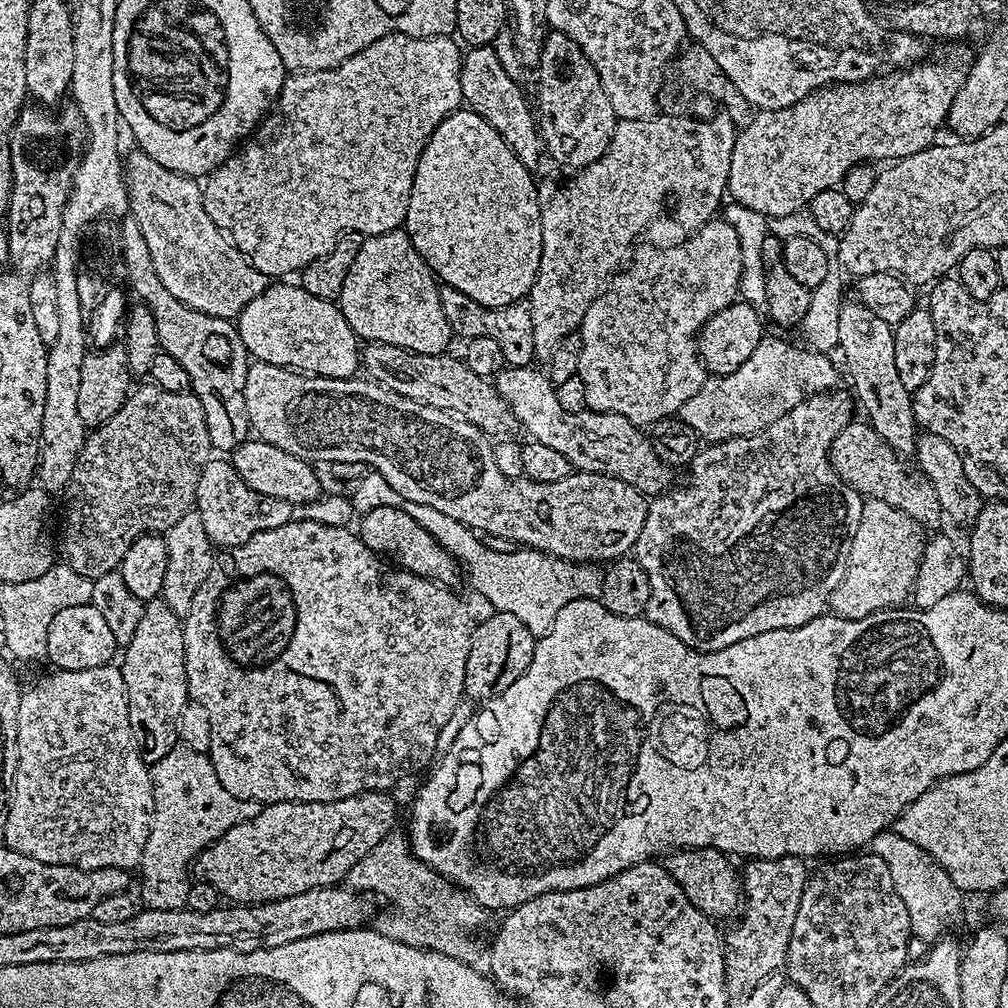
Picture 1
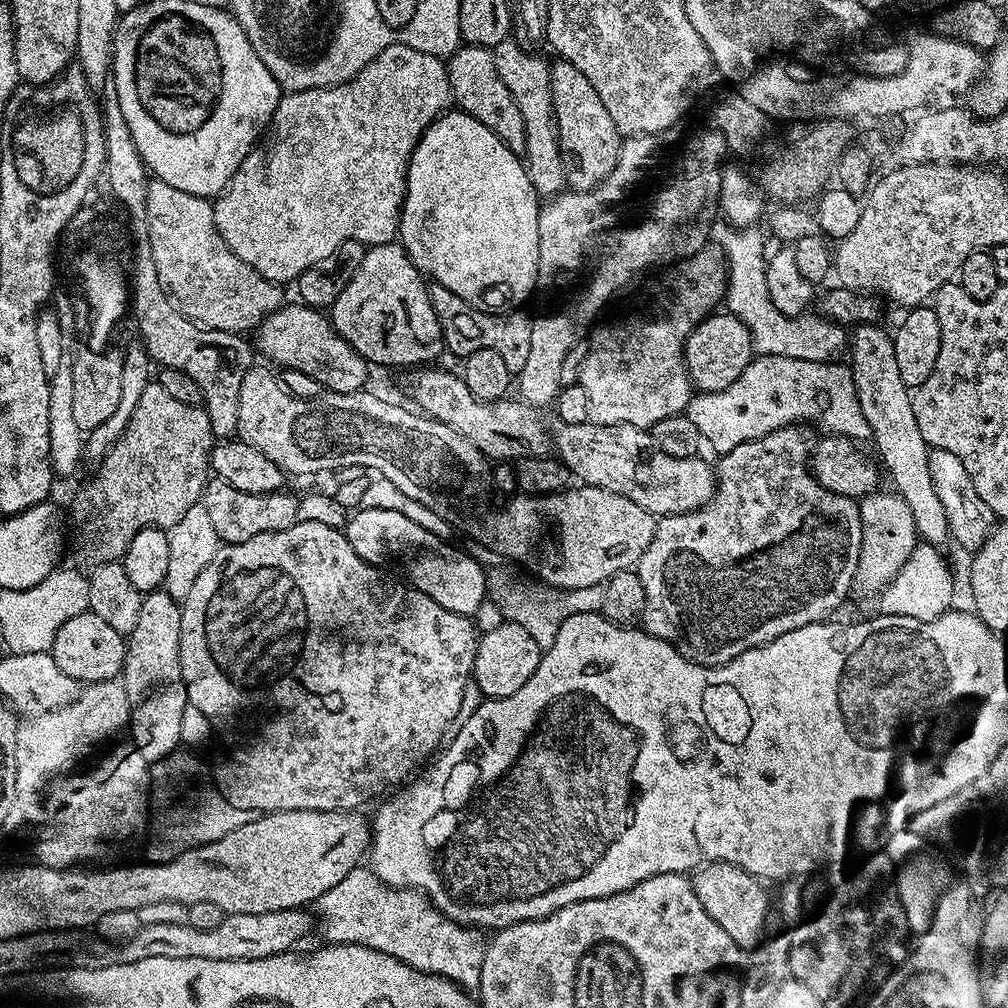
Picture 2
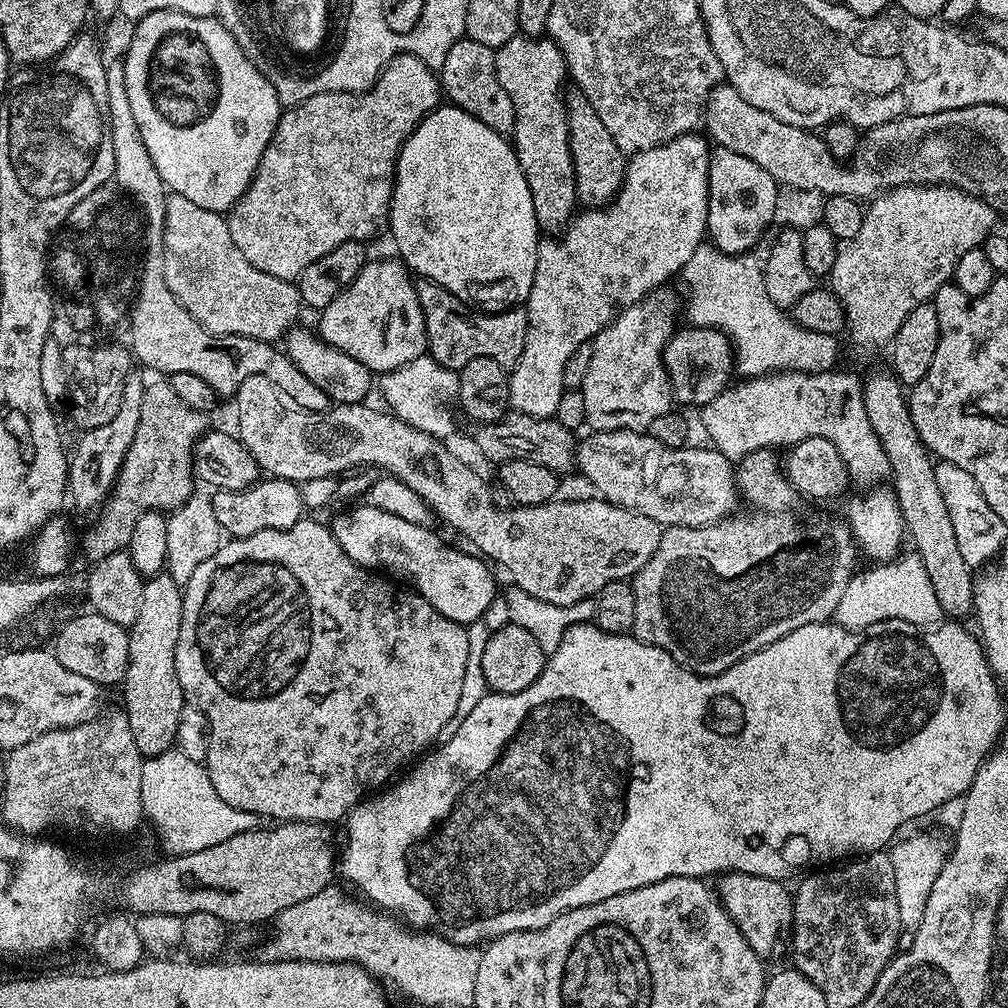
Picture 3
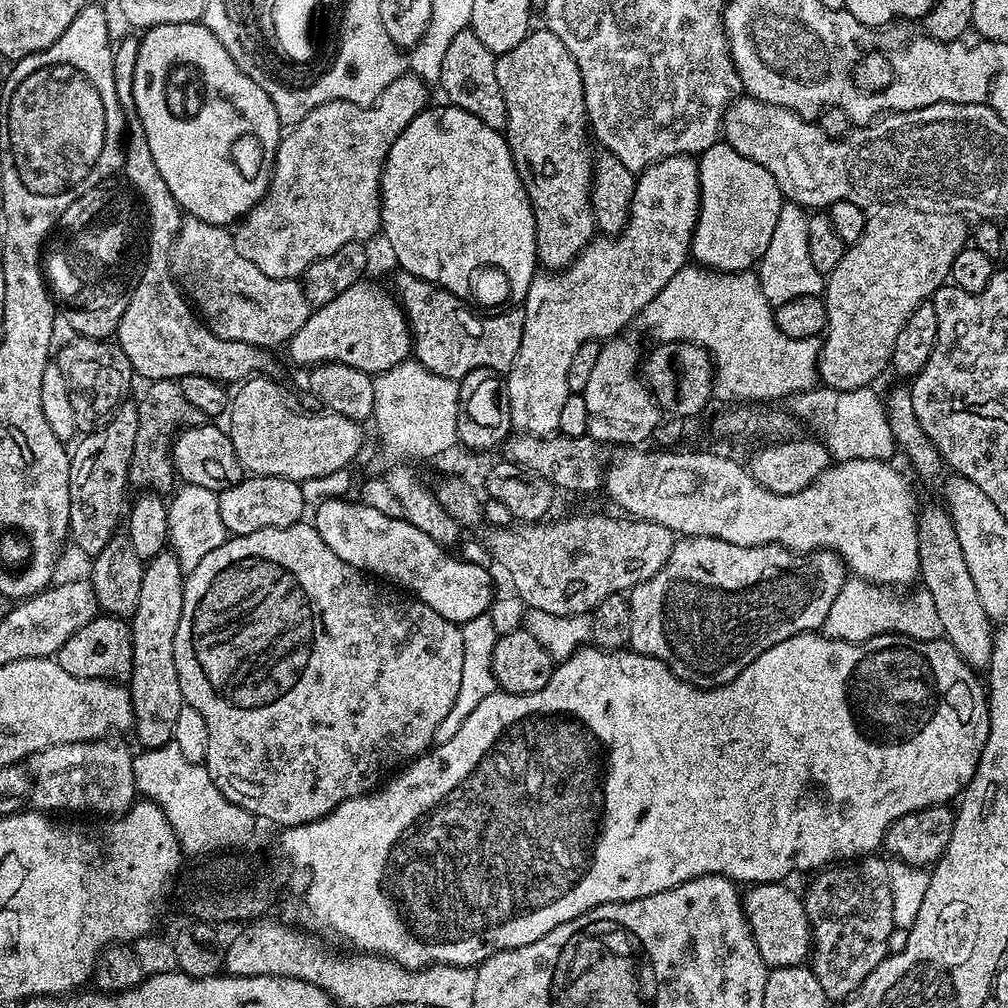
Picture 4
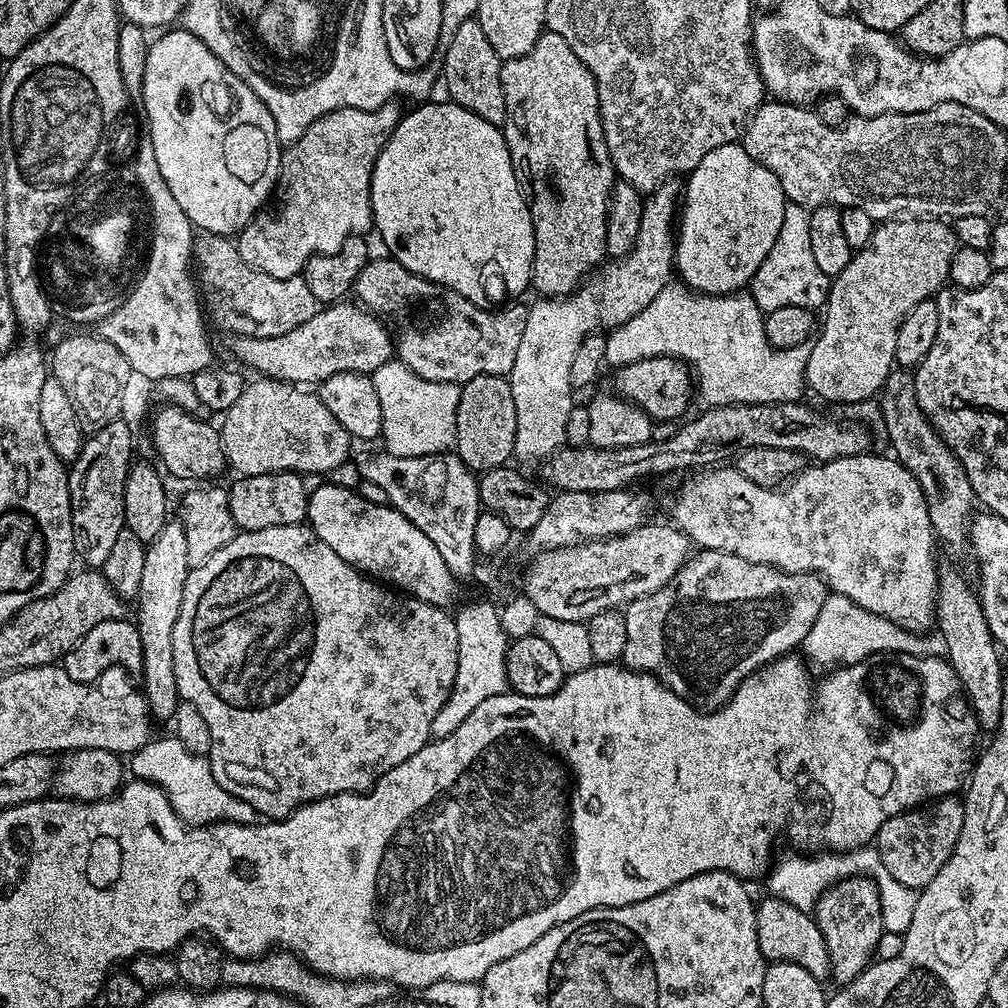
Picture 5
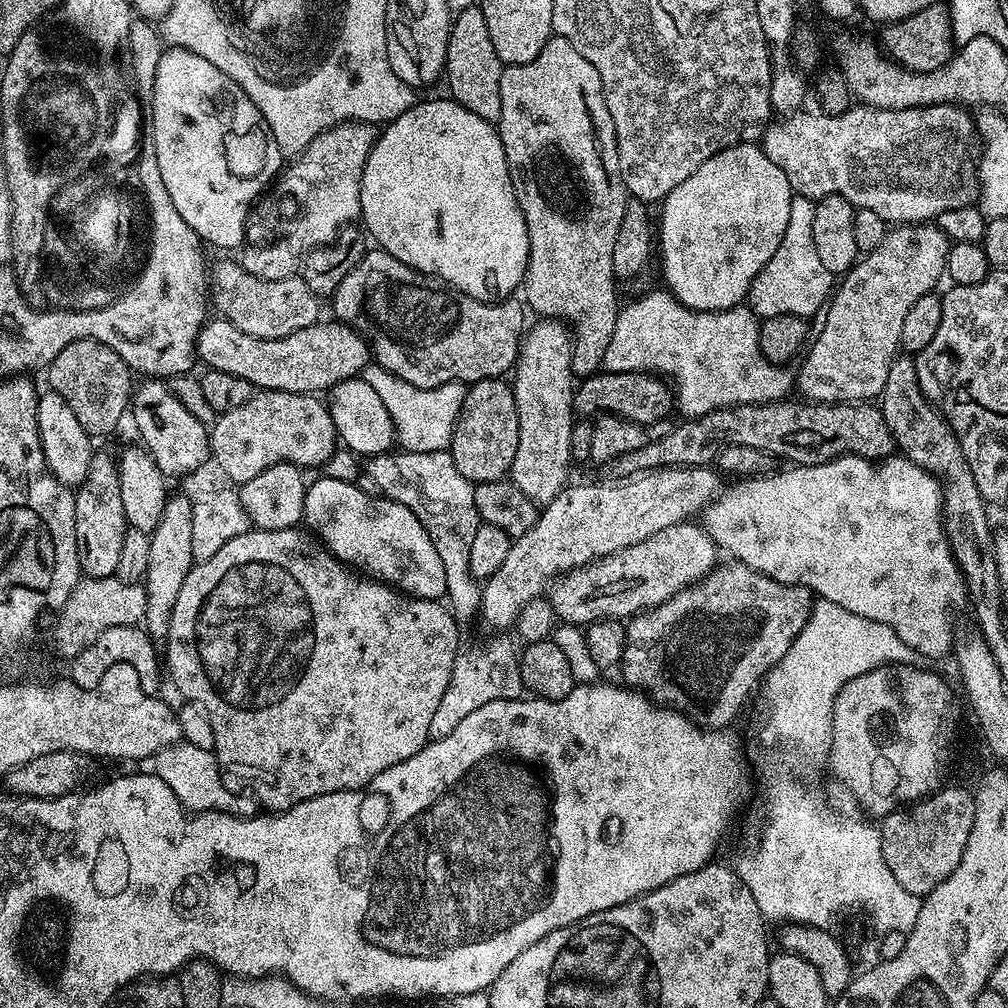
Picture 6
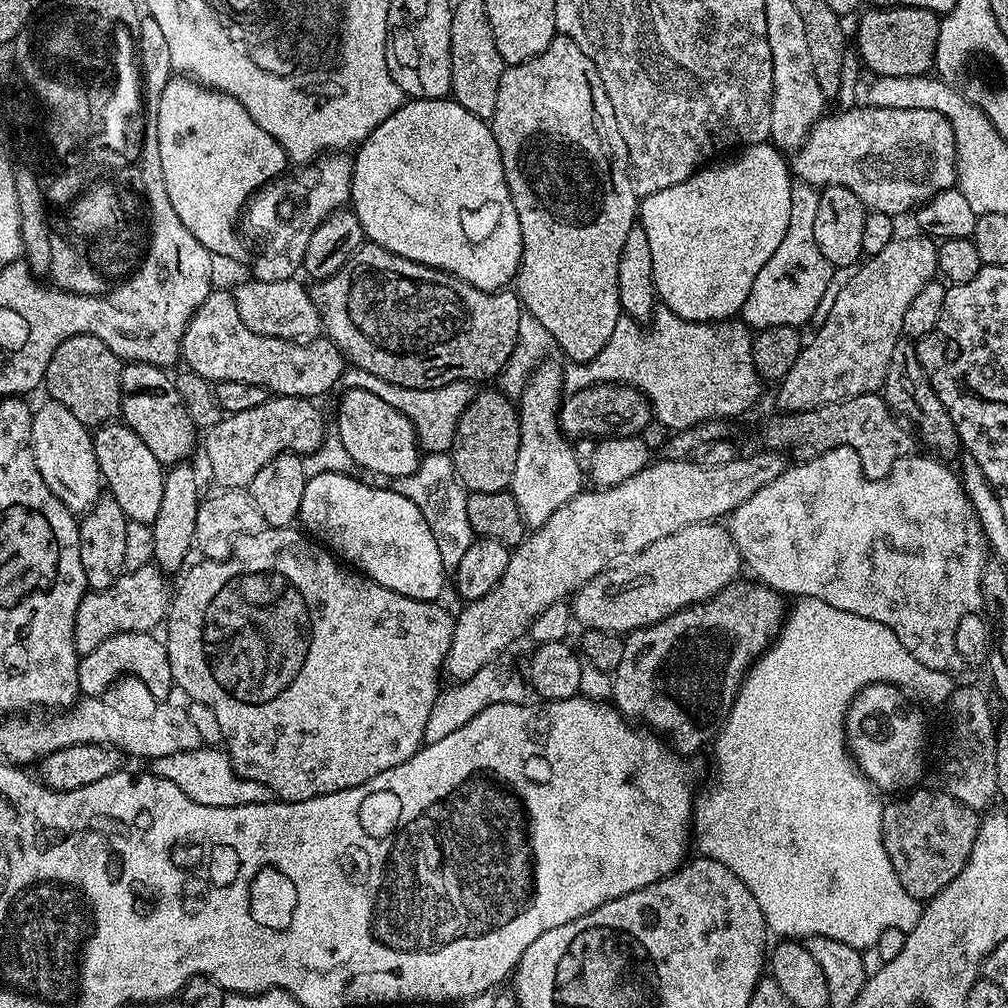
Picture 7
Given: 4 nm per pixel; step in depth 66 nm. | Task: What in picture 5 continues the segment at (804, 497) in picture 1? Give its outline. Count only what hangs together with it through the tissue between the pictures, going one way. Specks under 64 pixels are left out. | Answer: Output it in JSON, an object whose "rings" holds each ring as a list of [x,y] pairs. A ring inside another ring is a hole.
{"rings":[[[709,548],[697,551],[689,555],[684,564],[670,578],[666,586],[654,590],[637,600],[631,600],[623,609],[626,618],[626,650],[622,657],[623,663],[636,672],[650,672],[657,676],[666,687],[681,696],[683,700],[688,700],[701,710],[715,710],[727,704],[728,699],[736,692],[740,683],[749,676],[751,672],[756,672],[772,660],[779,656],[787,656],[793,650],[799,649],[803,645],[807,635],[810,634],[811,627],[814,626],[815,619],[821,613],[823,603],[826,602],[830,589],[824,582],[823,576],[817,576],[815,572],[783,572],[780,568],[775,568],[769,564],[759,564],[750,562],[746,558],[738,558],[729,552],[719,552]]]}

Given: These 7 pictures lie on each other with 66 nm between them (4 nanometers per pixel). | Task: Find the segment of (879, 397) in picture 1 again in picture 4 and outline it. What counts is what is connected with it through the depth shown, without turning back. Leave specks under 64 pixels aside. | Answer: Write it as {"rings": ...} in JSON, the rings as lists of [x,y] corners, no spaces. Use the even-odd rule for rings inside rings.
{"rings":[[[932,504],[929,508],[921,507],[918,512],[918,548],[920,550],[920,575],[923,591],[928,592],[938,610],[939,621],[942,622],[943,639],[958,650],[962,659],[974,670],[987,669],[992,658],[993,621],[988,619],[986,610],[982,610],[982,598],[978,598],[978,590],[974,586],[974,578],[970,578],[970,569],[966,567],[966,558],[962,554],[962,545],[958,542],[958,534],[954,534],[954,522],[945,507]]]}

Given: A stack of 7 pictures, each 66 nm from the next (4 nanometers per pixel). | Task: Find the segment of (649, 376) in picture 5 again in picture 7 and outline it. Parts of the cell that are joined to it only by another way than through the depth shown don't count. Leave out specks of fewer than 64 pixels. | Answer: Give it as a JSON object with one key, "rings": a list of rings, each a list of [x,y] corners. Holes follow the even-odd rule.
{"rings":[[[592,384],[577,392],[568,392],[560,405],[560,430],[569,438],[603,438],[609,434],[640,436],[652,419],[648,397],[631,384]]]}

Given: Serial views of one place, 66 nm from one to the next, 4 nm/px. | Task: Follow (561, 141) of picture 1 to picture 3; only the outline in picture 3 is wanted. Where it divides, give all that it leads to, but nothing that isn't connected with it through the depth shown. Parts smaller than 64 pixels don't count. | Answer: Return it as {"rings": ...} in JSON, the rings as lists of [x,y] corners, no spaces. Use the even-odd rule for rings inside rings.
{"rings":[[[572,90],[567,93],[568,105],[568,137],[570,138],[570,154],[574,162],[576,175],[576,199],[584,206],[603,206],[610,204],[618,193],[624,181],[626,154],[610,138],[610,130],[602,126],[602,118],[585,98],[583,92]]]}

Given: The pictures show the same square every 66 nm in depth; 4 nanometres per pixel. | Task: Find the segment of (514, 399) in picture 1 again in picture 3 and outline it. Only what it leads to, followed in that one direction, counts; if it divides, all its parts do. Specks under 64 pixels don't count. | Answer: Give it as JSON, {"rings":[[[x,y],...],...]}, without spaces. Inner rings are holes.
{"rings":[[[647,431],[592,432],[576,445],[575,467],[611,504],[646,514],[661,526],[701,528],[717,524],[736,508],[736,474],[733,461],[711,446],[662,446]]]}

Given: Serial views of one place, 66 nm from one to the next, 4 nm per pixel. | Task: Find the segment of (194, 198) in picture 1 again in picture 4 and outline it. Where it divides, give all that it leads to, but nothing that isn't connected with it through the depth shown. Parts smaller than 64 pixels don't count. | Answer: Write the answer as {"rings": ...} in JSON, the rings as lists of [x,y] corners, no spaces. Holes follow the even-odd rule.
{"rings":[[[193,216],[181,219],[176,240],[170,245],[170,263],[172,279],[180,285],[180,291],[194,305],[199,319],[207,324],[208,329],[218,338],[230,342],[246,342],[265,350],[276,350],[279,344],[280,347],[287,345],[306,322],[310,305],[303,283],[299,279],[275,280],[262,274],[262,270],[258,270],[254,262],[246,262],[246,258],[238,254],[236,237],[227,227],[202,222]]]}

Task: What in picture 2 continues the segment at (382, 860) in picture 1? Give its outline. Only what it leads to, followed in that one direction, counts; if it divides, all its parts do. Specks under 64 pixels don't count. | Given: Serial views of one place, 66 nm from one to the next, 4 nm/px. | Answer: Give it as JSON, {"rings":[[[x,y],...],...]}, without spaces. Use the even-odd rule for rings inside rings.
{"rings":[[[357,866],[326,894],[314,901],[318,928],[329,944],[361,944],[390,954],[419,972],[445,976],[465,990],[480,987],[486,936],[481,929],[449,920],[423,892],[389,887],[372,873],[371,867]]]}

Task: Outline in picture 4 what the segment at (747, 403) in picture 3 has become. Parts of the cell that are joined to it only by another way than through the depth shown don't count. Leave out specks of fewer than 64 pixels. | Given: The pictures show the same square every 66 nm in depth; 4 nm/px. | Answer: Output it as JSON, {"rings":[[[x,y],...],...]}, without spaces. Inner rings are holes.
{"rings":[[[817,386],[798,392],[791,397],[790,412],[797,421],[809,424],[815,435],[828,448],[829,457],[833,461],[842,460],[887,460],[897,455],[894,430],[890,430],[888,410],[885,401],[876,393],[875,387],[858,390],[834,390]]]}

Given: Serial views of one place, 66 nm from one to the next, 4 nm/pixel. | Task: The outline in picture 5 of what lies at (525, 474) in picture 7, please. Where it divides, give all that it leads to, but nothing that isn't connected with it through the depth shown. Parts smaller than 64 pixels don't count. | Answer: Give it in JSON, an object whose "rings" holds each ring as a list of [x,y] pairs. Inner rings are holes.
{"rings":[[[669,178],[659,184],[653,192],[647,193],[642,210],[642,226],[638,230],[638,238],[631,250],[633,257],[648,252],[648,260],[652,264],[665,264],[668,268],[608,268],[602,266],[591,273],[575,292],[563,298],[536,298],[528,308],[526,330],[522,330],[522,342],[518,345],[518,355],[514,357],[514,366],[506,379],[514,394],[514,414],[518,418],[516,427],[515,459],[547,461],[565,447],[566,418],[570,418],[570,410],[574,406],[574,389],[570,382],[570,366],[574,366],[574,354],[578,354],[578,346],[588,336],[601,330],[611,330],[620,324],[630,322],[638,310],[646,310],[654,298],[666,285],[673,283],[676,267],[676,233],[678,231],[678,201],[682,196],[681,185]]]}

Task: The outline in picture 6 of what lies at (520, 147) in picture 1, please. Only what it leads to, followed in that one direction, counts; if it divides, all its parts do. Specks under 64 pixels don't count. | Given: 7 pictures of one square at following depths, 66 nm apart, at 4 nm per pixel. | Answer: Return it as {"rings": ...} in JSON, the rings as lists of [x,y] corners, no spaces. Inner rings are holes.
{"rings":[[[480,7],[467,8],[455,13],[449,30],[448,45],[446,46],[444,76],[448,80],[451,99],[456,103],[466,106],[470,114],[478,114],[478,118],[499,121],[502,114],[502,86],[500,79],[504,73],[498,54],[494,54],[494,42],[490,42],[490,30],[486,30],[486,18]]]}

